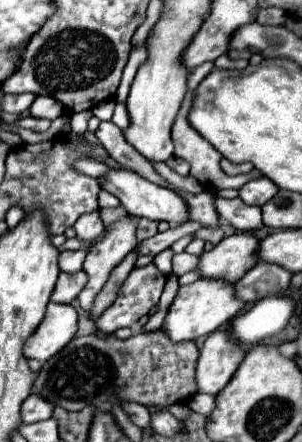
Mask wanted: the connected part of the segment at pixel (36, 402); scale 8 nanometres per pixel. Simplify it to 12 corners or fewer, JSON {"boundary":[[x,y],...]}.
{"boundary":[[29,395],[23,403],[23,423],[49,419],[53,403],[39,395]]}

